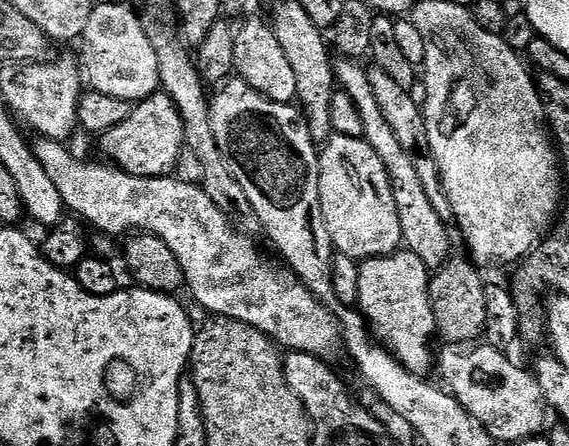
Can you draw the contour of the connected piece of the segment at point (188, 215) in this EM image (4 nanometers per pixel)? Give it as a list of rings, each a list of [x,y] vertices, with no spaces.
[[[41,138],[33,141],[32,147],[36,158],[40,162],[40,166],[44,166],[44,170],[48,174],[48,178],[52,178],[52,183],[56,186],[60,198],[66,204],[67,209],[79,220],[85,222],[91,229],[97,230],[99,233],[105,234],[111,238],[121,237],[123,234],[134,232],[150,232],[156,238],[160,238],[164,242],[168,242],[168,250],[172,250],[172,254],[176,254],[176,258],[180,262],[180,270],[184,270],[184,278],[186,279],[185,287],[190,288],[190,292],[194,295],[193,303],[198,305],[207,313],[213,314],[215,317],[224,320],[239,320],[248,326],[252,326],[256,330],[260,330],[264,335],[269,336],[271,340],[277,342],[283,349],[292,352],[307,352],[313,356],[321,356],[323,358],[330,358],[337,348],[342,344],[342,329],[338,327],[338,320],[331,314],[328,308],[325,308],[317,298],[302,284],[298,283],[298,275],[291,272],[285,266],[273,264],[270,260],[265,260],[264,257],[258,256],[258,248],[232,223],[229,216],[225,216],[216,206],[216,202],[212,202],[212,198],[208,198],[208,194],[201,188],[201,186],[194,184],[189,185],[187,182],[180,182],[170,176],[133,176],[127,172],[122,171],[121,168],[115,168],[109,163],[101,162],[102,164],[89,164],[86,160],[81,160],[78,156],[73,156],[72,153],[66,149],[67,145],[61,140],[43,140]]]

